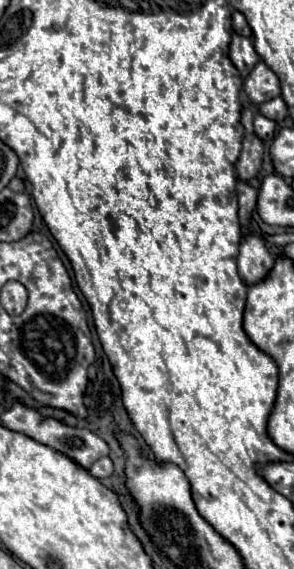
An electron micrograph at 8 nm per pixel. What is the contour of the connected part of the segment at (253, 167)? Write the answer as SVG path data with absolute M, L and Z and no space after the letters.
M243 109L243 117L241 117L241 123L245 127L243 149L241 149L241 155L239 155L237 163L235 163L235 173L237 173L239 181L251 181L261 171L263 143L253 133L253 117L255 117L255 113L251 109Z

